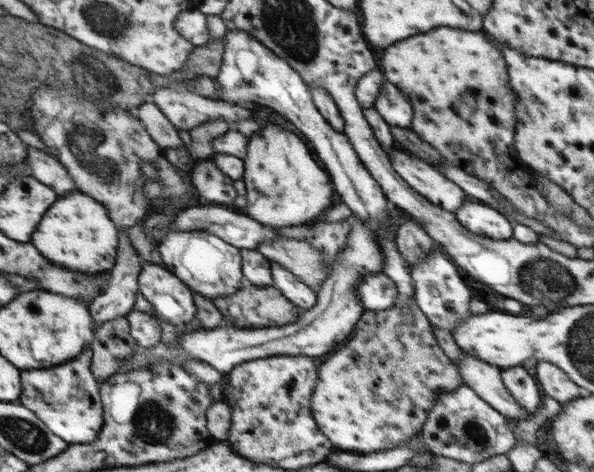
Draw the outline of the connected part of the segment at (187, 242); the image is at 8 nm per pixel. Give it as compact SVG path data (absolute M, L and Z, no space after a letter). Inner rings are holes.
M207 230L171 231L158 246L163 263L191 289L211 300L231 296L243 286L244 257L241 248Z

